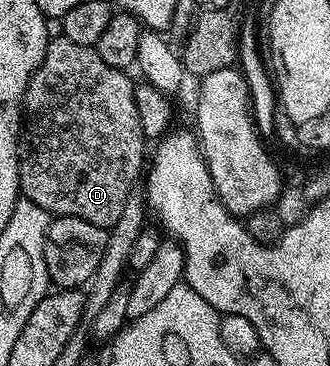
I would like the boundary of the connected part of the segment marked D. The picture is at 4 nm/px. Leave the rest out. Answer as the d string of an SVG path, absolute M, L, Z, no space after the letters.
M55 37L47 44L47 52L37 65L37 69L31 75L29 85L23 94L23 109L21 112L21 138L19 140L19 189L22 198L33 201L45 209L48 216L58 217L68 215L69 217L81 217L81 221L89 221L89 225L97 225L104 229L109 229L121 217L125 209L125 201L136 190L135 182L140 182L145 171L145 155L143 159L143 143L145 136L141 129L141 117L137 117L137 101L135 100L135 83L126 70L113 68L98 56L94 47L76 45L74 41L69 41L62 37Z

